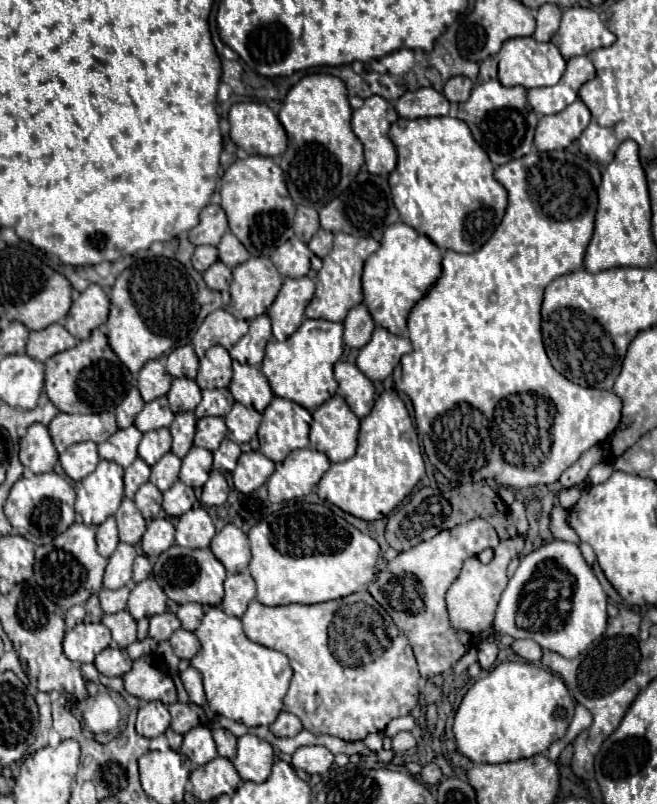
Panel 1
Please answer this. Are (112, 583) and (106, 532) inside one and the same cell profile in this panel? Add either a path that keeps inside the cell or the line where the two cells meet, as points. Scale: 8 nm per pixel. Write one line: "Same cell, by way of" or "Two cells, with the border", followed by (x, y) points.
Two cells, with the border (108, 559), (116, 551), (119, 542)

